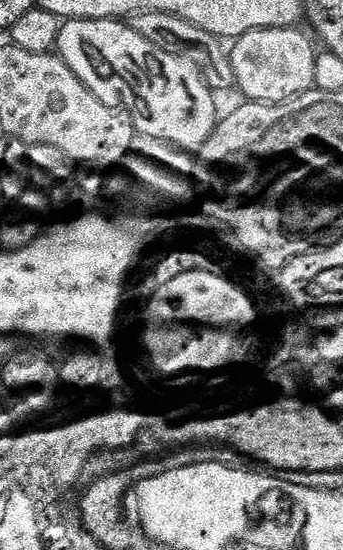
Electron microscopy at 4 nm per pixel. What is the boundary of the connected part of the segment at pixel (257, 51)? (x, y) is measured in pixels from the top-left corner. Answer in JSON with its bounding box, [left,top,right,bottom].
[229,28,318,104]

